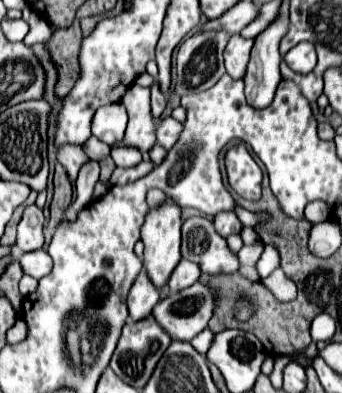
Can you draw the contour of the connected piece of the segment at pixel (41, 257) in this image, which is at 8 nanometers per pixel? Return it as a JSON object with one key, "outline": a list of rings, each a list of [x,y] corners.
{"outline":[[[34,250],[34,252],[26,252],[20,256],[20,264],[24,274],[40,280],[44,276],[48,276],[48,272],[52,270],[52,258],[48,256],[46,250]]]}

